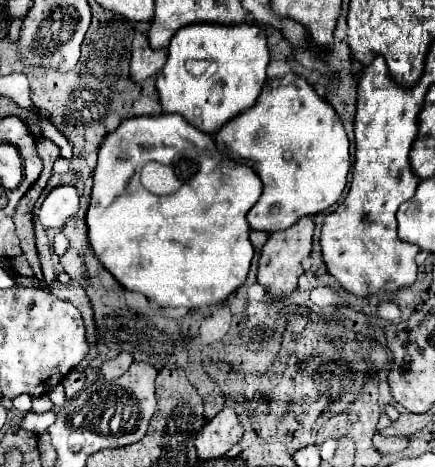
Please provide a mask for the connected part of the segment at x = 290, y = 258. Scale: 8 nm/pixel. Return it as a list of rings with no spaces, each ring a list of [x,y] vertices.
[[[300,218],[300,222],[292,224],[288,230],[278,230],[268,236],[268,242],[262,248],[260,264],[258,264],[258,284],[266,288],[266,296],[270,300],[288,298],[298,288],[298,278],[304,274],[302,262],[308,258],[312,250],[312,234],[314,222],[312,218]]]

